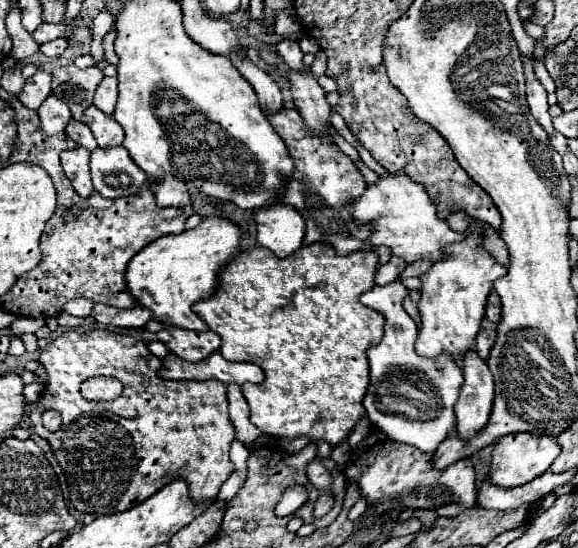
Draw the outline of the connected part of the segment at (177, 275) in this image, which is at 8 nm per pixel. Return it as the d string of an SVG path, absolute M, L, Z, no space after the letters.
M218 216L204 218L192 230L184 230L178 236L162 236L142 248L128 264L126 284L138 304L150 308L156 320L188 330L206 330L208 326L198 318L192 306L214 296L220 284L218 272L238 254L240 240L242 228L232 220Z

